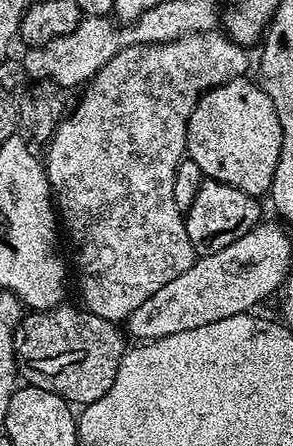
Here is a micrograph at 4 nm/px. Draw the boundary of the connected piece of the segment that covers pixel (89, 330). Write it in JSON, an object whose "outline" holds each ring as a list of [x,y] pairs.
{"outline":[[[68,304],[29,312],[21,320],[16,329],[16,367],[27,384],[54,391],[65,401],[83,407],[110,391],[126,352],[126,333],[117,322]]]}

